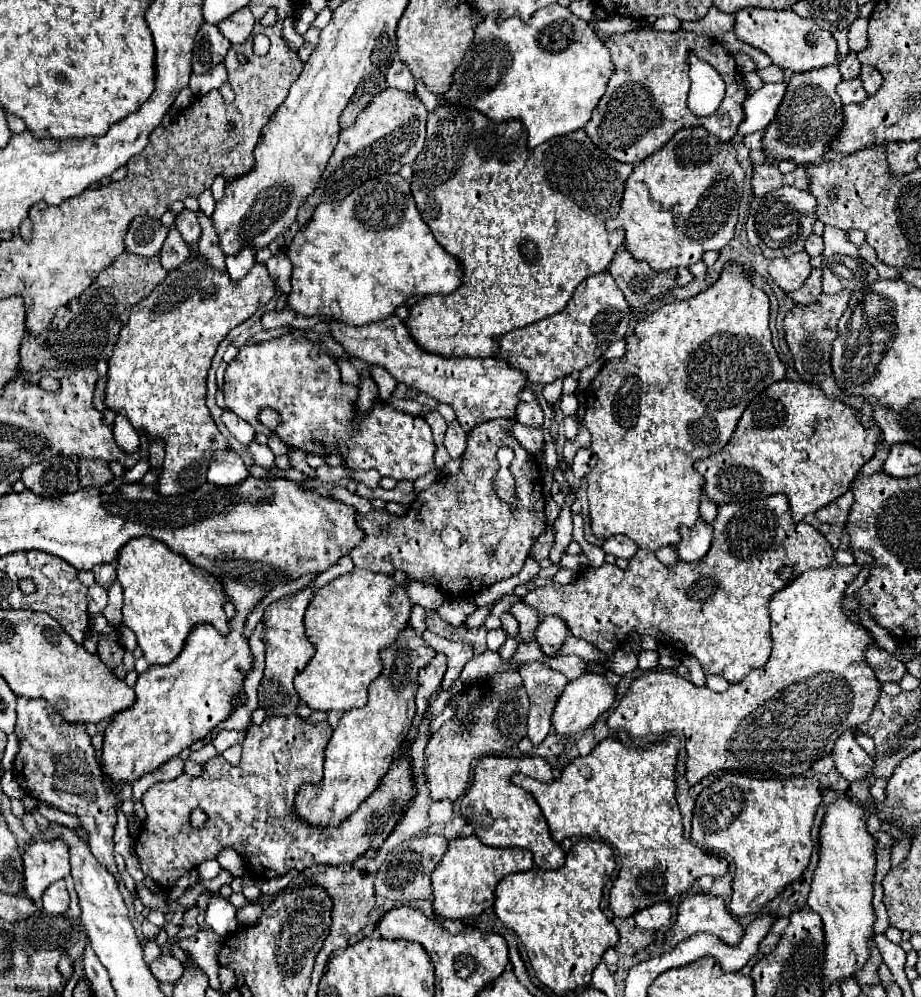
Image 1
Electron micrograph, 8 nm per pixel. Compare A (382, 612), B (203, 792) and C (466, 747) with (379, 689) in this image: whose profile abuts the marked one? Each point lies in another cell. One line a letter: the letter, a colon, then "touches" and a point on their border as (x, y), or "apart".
A: touches (380, 672)
B: touches (321, 779)
C: apart

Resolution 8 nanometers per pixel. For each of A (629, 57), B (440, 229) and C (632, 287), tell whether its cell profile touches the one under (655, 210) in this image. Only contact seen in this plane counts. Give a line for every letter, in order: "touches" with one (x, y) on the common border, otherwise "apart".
A: touches (678, 131)
B: touches (619, 209)
C: touches (641, 260)

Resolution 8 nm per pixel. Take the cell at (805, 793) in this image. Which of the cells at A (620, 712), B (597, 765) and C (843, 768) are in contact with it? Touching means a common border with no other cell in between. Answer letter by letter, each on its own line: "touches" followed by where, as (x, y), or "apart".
A: touches (762, 778)
B: touches (706, 849)
C: apart

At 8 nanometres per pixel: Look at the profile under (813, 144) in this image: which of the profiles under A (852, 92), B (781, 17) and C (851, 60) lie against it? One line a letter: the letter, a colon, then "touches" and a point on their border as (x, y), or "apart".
A: touches (838, 93)
B: touches (816, 68)
C: touches (839, 72)

